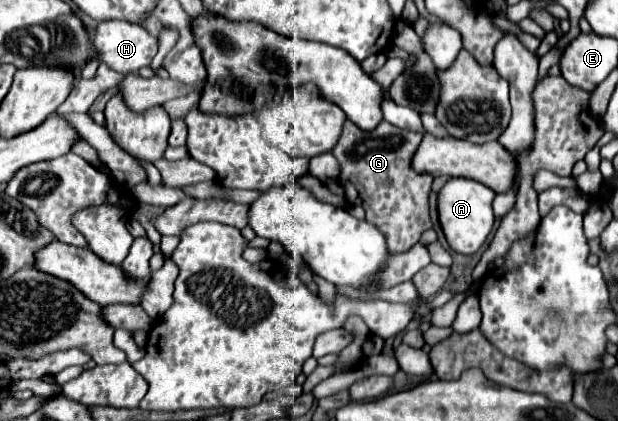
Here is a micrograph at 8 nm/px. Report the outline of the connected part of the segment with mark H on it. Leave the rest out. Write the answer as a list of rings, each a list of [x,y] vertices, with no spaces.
[[[127,21],[99,23],[93,45],[101,53],[99,61],[117,73],[137,73],[149,65],[157,53],[157,37],[147,33],[141,25]]]

